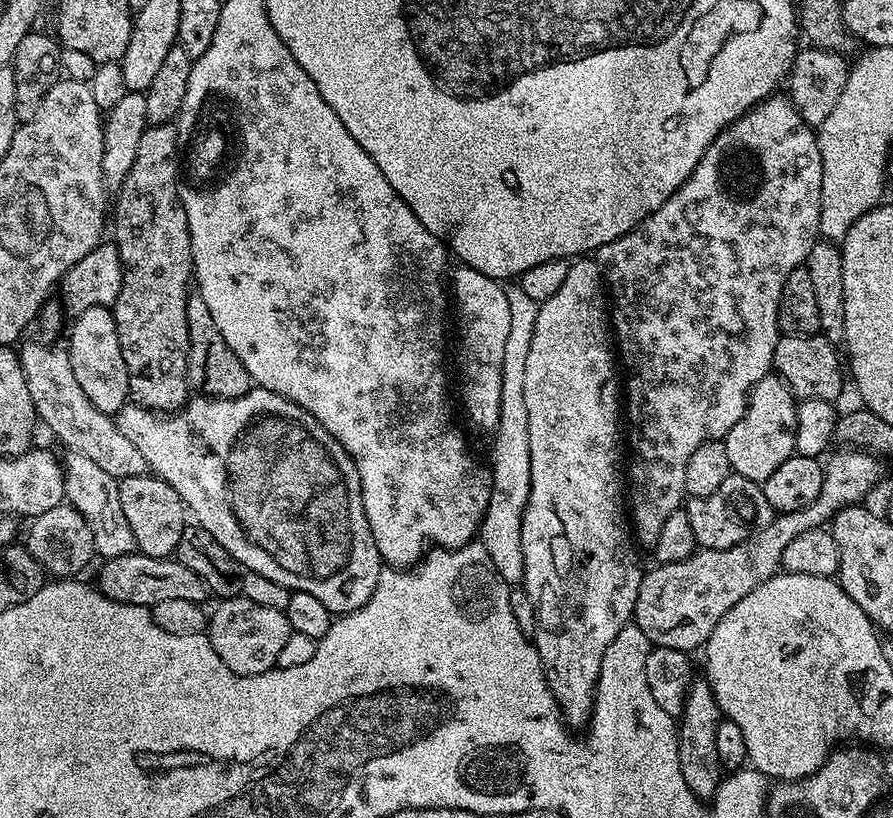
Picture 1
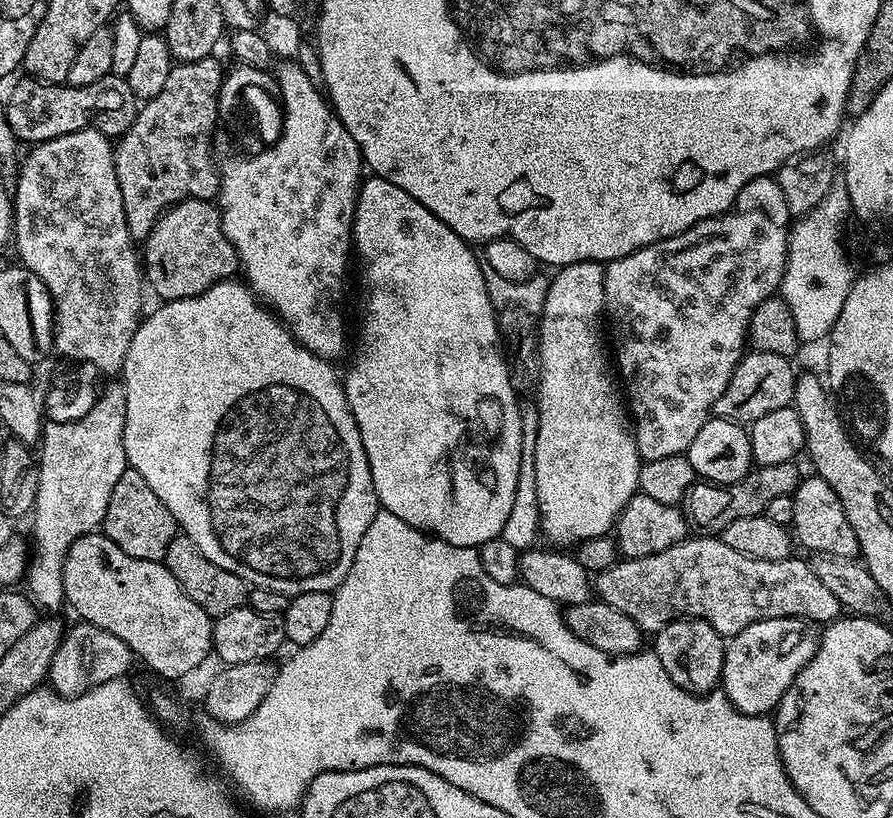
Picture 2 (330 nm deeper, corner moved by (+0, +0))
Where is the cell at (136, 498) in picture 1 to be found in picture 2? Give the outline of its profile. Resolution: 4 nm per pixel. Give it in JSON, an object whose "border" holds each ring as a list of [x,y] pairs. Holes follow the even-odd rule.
{"border":[[[128,467],[122,474],[122,478],[118,478],[118,482],[114,482],[114,494],[110,494],[110,502],[106,506],[102,532],[103,535],[110,538],[110,542],[114,542],[114,546],[118,546],[118,550],[130,554],[130,558],[163,561],[166,546],[170,546],[170,542],[178,534],[178,525],[170,514],[170,510],[166,510],[166,506],[162,506],[162,498],[158,498],[158,494],[154,494],[154,490],[150,490],[146,478],[142,478],[142,474],[138,474],[138,470]]]}

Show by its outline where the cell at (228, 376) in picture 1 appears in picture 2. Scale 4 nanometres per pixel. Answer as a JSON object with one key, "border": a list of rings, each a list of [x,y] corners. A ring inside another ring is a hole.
{"border":[[[183,200],[181,204],[173,204],[168,211],[163,212],[160,221],[148,239],[142,244],[142,271],[146,284],[161,297],[161,301],[181,300],[202,294],[210,290],[220,280],[233,279],[241,271],[240,259],[226,234],[222,230],[222,218],[219,207],[212,200]]]}

